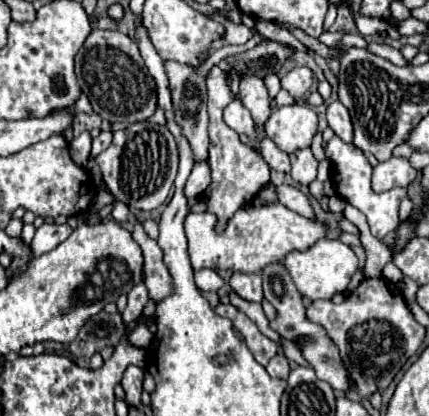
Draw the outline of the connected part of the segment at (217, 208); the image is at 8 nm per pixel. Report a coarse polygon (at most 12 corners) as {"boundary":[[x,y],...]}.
{"boundary":[[218,65],[208,73],[208,165],[202,193],[216,233],[270,181],[268,163],[230,129]]}

